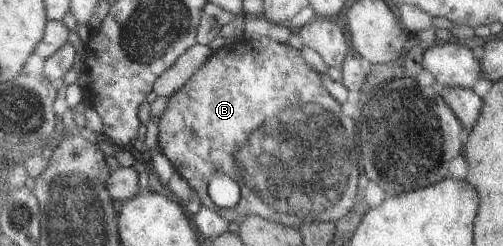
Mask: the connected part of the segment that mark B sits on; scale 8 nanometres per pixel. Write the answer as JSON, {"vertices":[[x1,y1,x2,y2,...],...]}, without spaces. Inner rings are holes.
{"vertices":[[240,37,212,51,186,84,167,98,167,107,158,116,157,148,196,192,201,204,228,222,238,225,247,216,256,215,297,229,310,218,336,222,352,208,358,188,358,154,344,150,344,146,352,146,344,144,344,130,352,134,352,128,354,122,342,114,339,104,324,90,319,74,304,63,299,50,270,37],[213,172,224,172,238,183,239,197,234,206,217,207,208,198,206,184]]}

